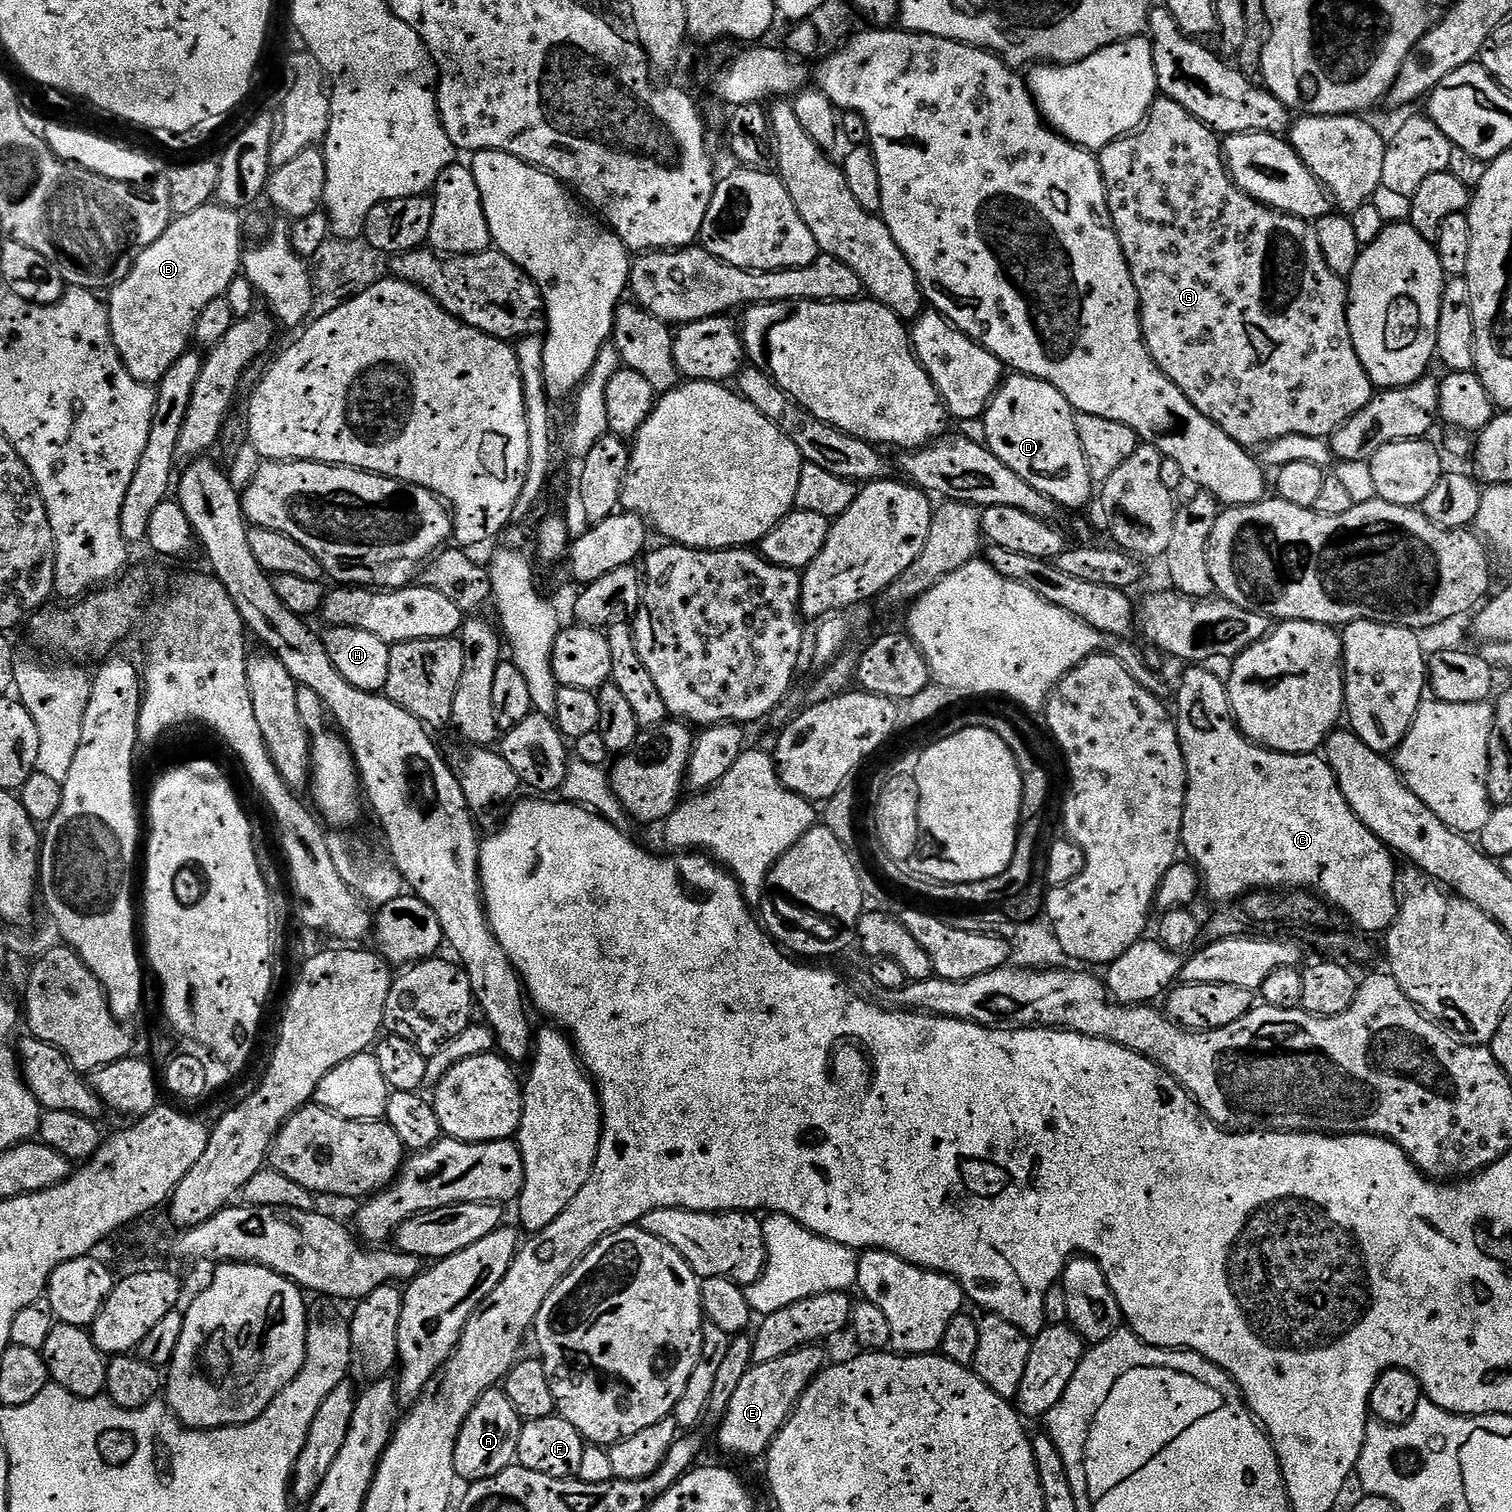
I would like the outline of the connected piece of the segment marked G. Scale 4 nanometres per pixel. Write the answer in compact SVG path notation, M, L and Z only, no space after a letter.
M1160 96L1150 106L1148 116L1145 118L1143 124L1128 136L1123 136L1107 144L1107 146L1098 153L1098 159L1100 161L1100 173L1104 179L1104 189L1106 190L1106 198L1108 199L1112 228L1118 234L1118 242L1126 254L1126 262L1132 271L1134 286L1140 295L1140 330L1144 334L1144 345L1148 347L1148 352L1154 358L1157 366L1159 366L1160 372L1166 374L1166 378L1170 378L1170 382L1174 382L1174 386L1178 386L1178 390L1182 390L1182 394L1186 394L1186 398L1190 398L1192 405L1202 414L1206 414L1206 418L1210 418L1210 422L1214 422L1222 430L1226 430L1226 434L1230 438L1234 438L1234 442L1238 442L1242 447L1249 450L1256 450L1268 444L1271 440L1277 440L1286 434L1306 434L1310 438L1318 438L1319 436L1325 438L1331 437L1332 433L1337 432L1347 420L1354 418L1354 414L1358 414L1358 410L1362 410L1362 406L1366 406L1372 401L1374 395L1372 379L1366 374L1362 362L1358 362L1358 354L1354 350L1354 342L1350 338L1350 326L1348 325L1348 286L1345 277L1334 274L1334 270L1330 270L1330 266L1326 264L1326 258L1322 256L1322 246L1318 246L1318 234L1316 233L1315 227L1313 227L1309 221L1300 220L1297 216L1291 216L1285 212L1275 212L1272 208L1267 208L1264 204L1259 204L1254 198L1247 196L1246 193L1236 185L1228 172L1228 165L1224 163L1222 140L1217 133L1207 128L1198 118L1194 118L1190 114L1190 110L1178 106L1178 102L1174 102L1168 96Z

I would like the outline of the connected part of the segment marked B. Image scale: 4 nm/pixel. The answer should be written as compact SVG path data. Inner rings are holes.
M219 202L202 206L194 214L176 216L168 229L142 254L138 254L136 265L122 278L122 282L111 289L107 297L108 317L112 341L130 374L143 384L159 385L160 379L178 362L178 358L189 351L194 340L198 314L214 302L214 298L225 295L231 282L242 268L242 216L235 208L226 208Z

